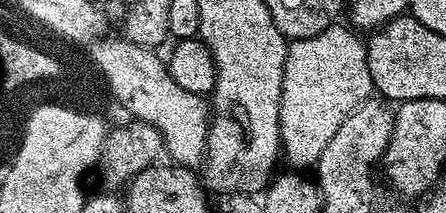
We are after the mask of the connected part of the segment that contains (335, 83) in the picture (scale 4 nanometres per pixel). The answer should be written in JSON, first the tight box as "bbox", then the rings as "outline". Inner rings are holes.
{"bbox":[279,22,374,170],"outline":[[[338,22],[309,39],[292,40],[286,47],[279,122],[283,156],[289,160],[290,167],[299,170],[305,170],[307,166],[314,167],[319,156],[323,154],[324,147],[331,142],[332,135],[374,93],[365,44],[362,41],[353,42],[352,34],[354,35],[346,25]]]}

